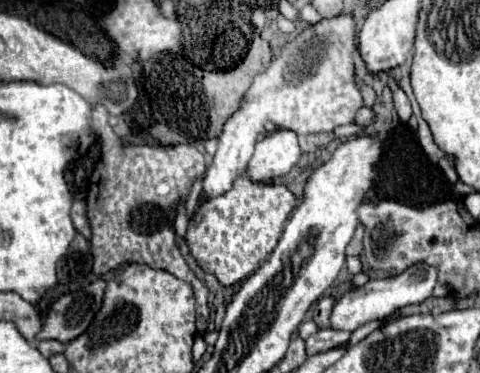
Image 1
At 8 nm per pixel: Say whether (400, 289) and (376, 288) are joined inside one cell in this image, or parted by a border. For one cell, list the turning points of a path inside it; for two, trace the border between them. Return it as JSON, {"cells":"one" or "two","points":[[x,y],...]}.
{"cells":"one","points":[[396,289]]}

